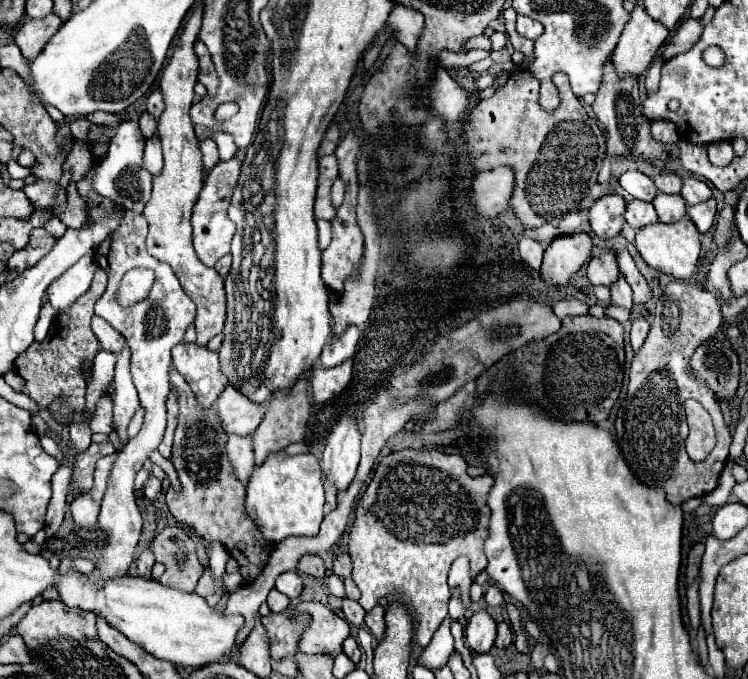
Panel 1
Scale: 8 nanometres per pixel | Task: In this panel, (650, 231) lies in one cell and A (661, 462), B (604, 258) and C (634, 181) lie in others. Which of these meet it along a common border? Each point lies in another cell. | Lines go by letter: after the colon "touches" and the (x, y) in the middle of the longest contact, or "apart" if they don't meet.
A: touches (681, 279)
B: apart
C: apart

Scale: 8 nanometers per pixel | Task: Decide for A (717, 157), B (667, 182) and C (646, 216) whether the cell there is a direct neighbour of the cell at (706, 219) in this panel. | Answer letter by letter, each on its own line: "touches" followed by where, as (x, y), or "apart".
A: apart
B: apart
C: apart

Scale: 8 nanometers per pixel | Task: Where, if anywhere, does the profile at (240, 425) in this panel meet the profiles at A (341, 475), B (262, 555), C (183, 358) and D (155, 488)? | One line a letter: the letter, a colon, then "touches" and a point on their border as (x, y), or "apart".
A: apart
B: touches (219, 420)
C: touches (219, 395)
D: apart

